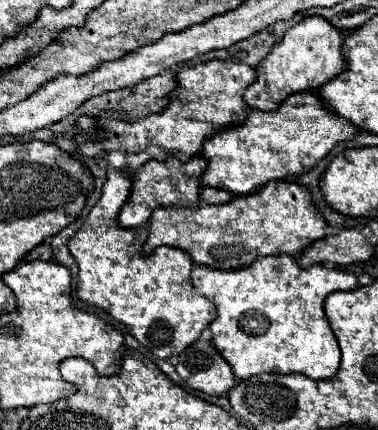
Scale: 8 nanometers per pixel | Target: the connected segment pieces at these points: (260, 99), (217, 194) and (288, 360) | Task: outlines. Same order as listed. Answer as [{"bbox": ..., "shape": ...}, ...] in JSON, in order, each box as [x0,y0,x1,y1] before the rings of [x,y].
[{"bbox":[244,16,346,110],"shape":[[[310,16],[292,26],[282,42],[278,42],[272,52],[260,62],[256,68],[258,78],[256,84],[252,84],[244,92],[246,104],[250,108],[258,110],[276,110],[282,100],[286,100],[290,94],[304,92],[304,90],[318,90],[328,80],[338,76],[346,70],[346,60],[342,56],[342,44],[344,36],[340,36],[340,30],[336,30],[328,20],[322,16]]]},{"bbox":[200,186,234,206],"shape":[[[206,186],[206,188],[202,190],[202,196],[200,196],[200,206],[202,206],[202,204],[226,204],[226,202],[230,202],[232,198],[234,198],[232,192]]]},{"bbox":[192,254,358,380],"shape":[[[278,254],[260,258],[240,270],[194,266],[192,284],[218,308],[218,316],[210,324],[212,344],[222,352],[222,358],[238,378],[264,372],[296,372],[316,380],[328,380],[338,372],[340,348],[326,320],[324,300],[336,290],[358,288],[354,274],[330,270],[322,264],[300,268],[296,258]]]}]

